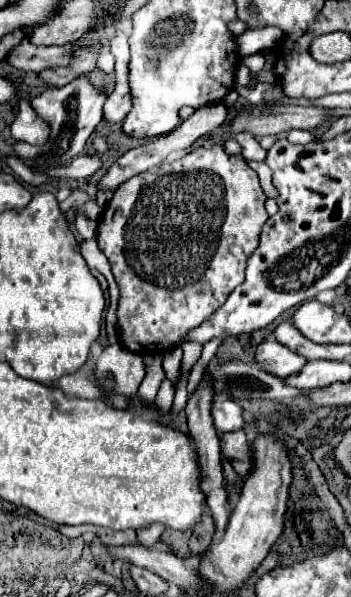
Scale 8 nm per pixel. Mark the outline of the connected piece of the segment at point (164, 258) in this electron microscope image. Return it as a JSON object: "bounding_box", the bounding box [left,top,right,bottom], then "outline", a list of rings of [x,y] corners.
{"bounding_box":[97,144,269,354],"outline":[[[215,144],[211,148],[197,148],[175,162],[163,162],[159,168],[147,170],[139,176],[133,176],[131,180],[123,182],[115,190],[115,196],[101,212],[97,242],[99,242],[99,248],[103,250],[103,254],[109,258],[111,268],[113,268],[113,276],[115,276],[119,290],[121,290],[117,318],[119,318],[119,338],[121,338],[123,346],[127,346],[131,352],[139,352],[139,354],[161,354],[161,352],[169,350],[171,346],[177,346],[183,340],[183,336],[187,336],[187,332],[191,328],[197,328],[203,320],[207,320],[207,316],[211,316],[211,312],[215,312],[217,308],[221,308],[225,304],[225,300],[233,292],[233,288],[243,284],[247,256],[257,248],[261,226],[269,218],[267,210],[265,210],[265,198],[267,196],[263,194],[263,190],[259,186],[257,174],[249,168],[249,164],[237,154],[233,154],[233,156],[227,154],[221,144]]]}

